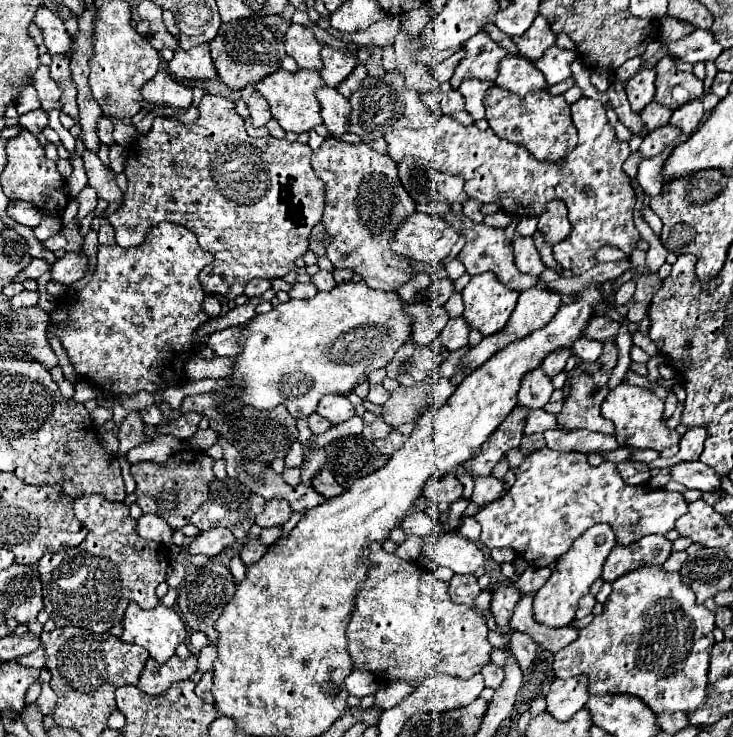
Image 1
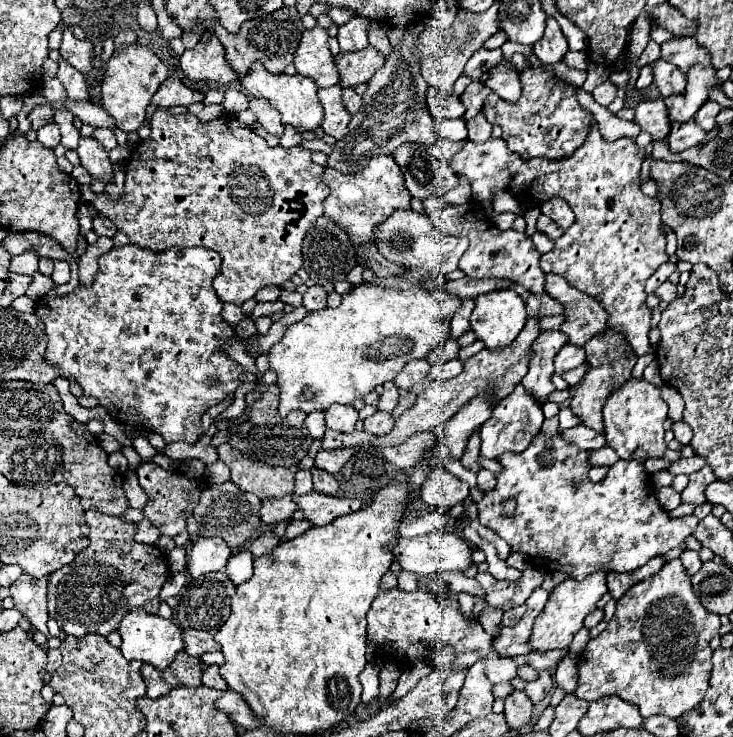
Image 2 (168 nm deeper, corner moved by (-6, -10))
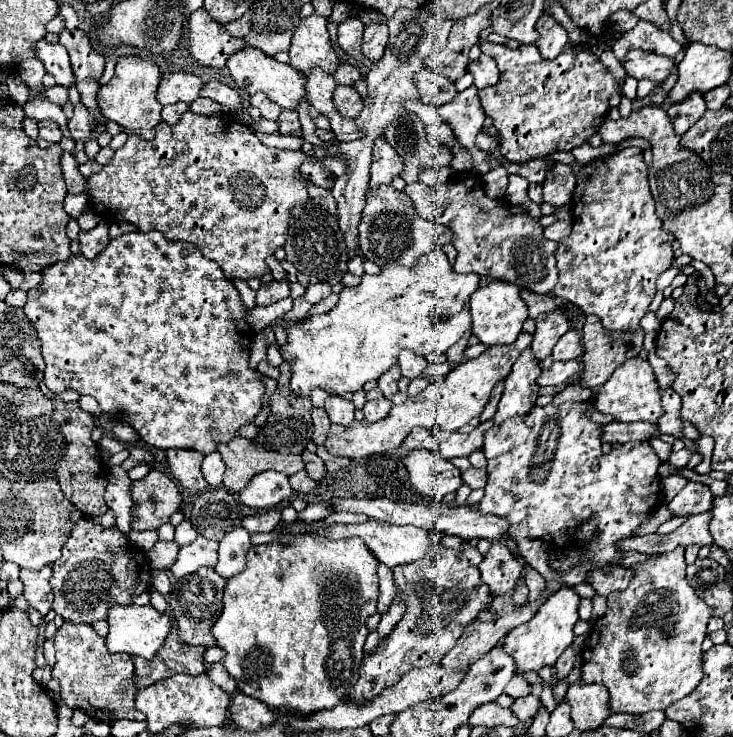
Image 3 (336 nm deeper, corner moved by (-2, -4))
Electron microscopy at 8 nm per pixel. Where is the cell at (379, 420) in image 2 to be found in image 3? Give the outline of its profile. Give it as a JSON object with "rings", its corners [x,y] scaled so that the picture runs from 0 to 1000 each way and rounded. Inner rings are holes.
{"rings":[[[516,540],[516,543],[502,543],[497,548],[494,559],[497,559],[497,567],[502,573],[516,573],[516,570],[521,570],[521,567],[529,564],[532,554],[535,554],[535,545],[529,540]]]}

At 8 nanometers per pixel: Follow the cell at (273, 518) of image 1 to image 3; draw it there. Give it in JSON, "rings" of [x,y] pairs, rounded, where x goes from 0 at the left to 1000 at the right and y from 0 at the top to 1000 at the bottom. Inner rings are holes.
{"rings":[[[357,640],[347,643],[341,657],[327,668],[327,681],[347,692],[371,692],[401,673],[401,665],[393,657],[393,646],[382,640]]]}

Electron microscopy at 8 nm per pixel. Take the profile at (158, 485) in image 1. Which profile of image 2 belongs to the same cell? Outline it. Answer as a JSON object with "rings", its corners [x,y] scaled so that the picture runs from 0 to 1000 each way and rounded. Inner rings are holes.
{"rings":[[[210,627],[191,630],[191,635],[186,638],[186,643],[188,643],[194,665],[202,673],[202,684],[196,689],[196,700],[213,716],[218,716],[218,722],[224,727],[237,730],[237,727],[254,722],[254,700],[262,697],[262,692],[267,689],[267,684],[273,678],[273,670],[276,670],[276,662],[278,662],[278,651],[276,649],[259,651],[259,649],[248,646],[248,640],[243,640],[243,638],[240,640],[224,638],[221,632],[216,632]]]}

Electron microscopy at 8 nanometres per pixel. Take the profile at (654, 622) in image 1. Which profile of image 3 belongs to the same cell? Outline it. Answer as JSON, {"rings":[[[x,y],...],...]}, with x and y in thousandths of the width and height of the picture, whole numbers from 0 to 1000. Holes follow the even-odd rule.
{"rings":[[[933,741],[917,749],[887,754],[881,763],[859,768],[865,776],[859,792],[849,803],[829,809],[827,833],[810,847],[802,871],[794,879],[794,925],[824,928],[832,939],[832,963],[838,969],[881,969],[887,963],[909,963],[917,953],[930,950],[958,923],[958,871],[971,825],[950,809],[936,790]]]}

